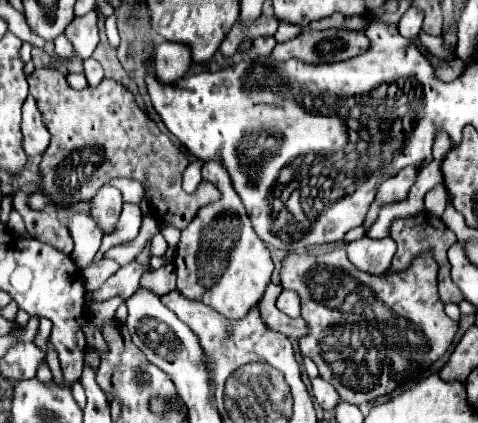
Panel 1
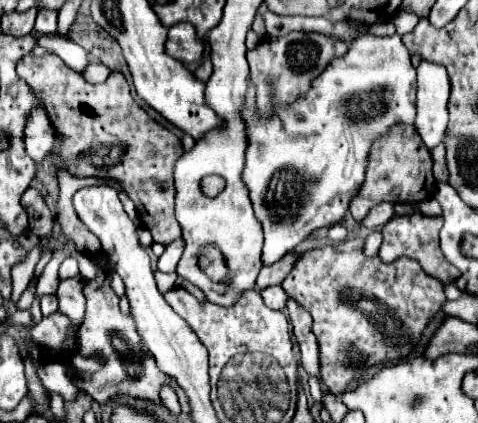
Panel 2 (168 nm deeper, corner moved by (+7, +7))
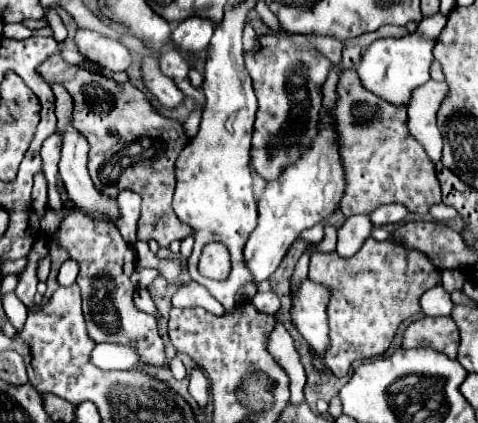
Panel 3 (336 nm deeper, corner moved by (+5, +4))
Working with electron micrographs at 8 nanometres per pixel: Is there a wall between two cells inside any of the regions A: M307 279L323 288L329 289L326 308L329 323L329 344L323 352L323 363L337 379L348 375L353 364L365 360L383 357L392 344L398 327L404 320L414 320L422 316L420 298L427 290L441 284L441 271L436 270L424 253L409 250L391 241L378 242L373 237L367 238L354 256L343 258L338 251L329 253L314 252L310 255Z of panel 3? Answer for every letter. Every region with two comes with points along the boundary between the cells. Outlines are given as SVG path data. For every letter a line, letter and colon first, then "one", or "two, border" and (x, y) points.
A: one

